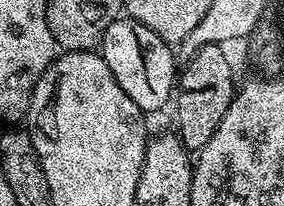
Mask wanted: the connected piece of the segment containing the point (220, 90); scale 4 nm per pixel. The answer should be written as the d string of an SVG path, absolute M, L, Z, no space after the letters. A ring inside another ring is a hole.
M223 44L201 46L179 74L178 96L174 101L177 125L175 128L178 130L180 141L189 151L199 151L206 147L206 143L210 143L210 135L218 131L218 123L222 123L222 115L226 115L232 102L232 65L228 62L224 50L226 49Z

